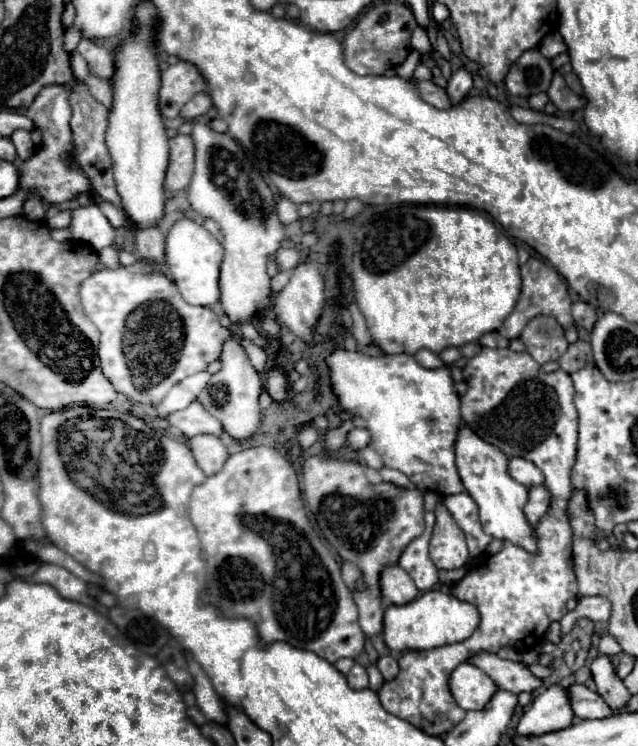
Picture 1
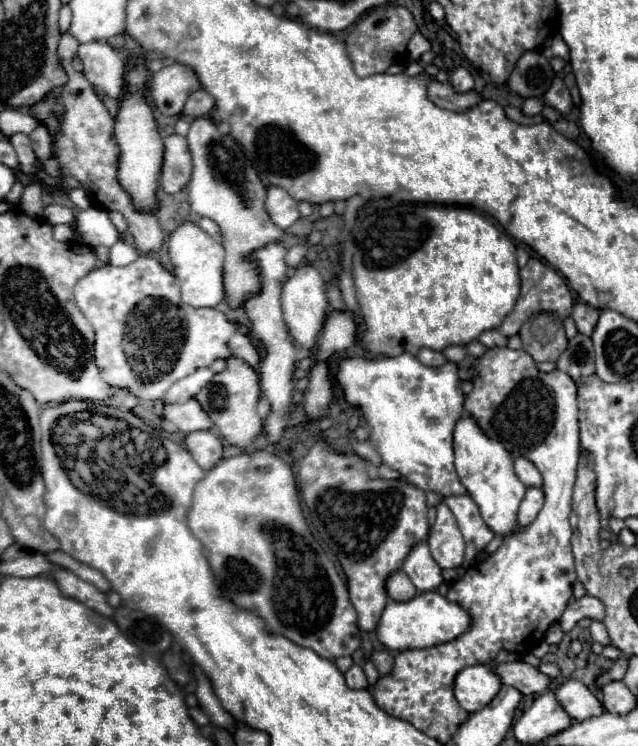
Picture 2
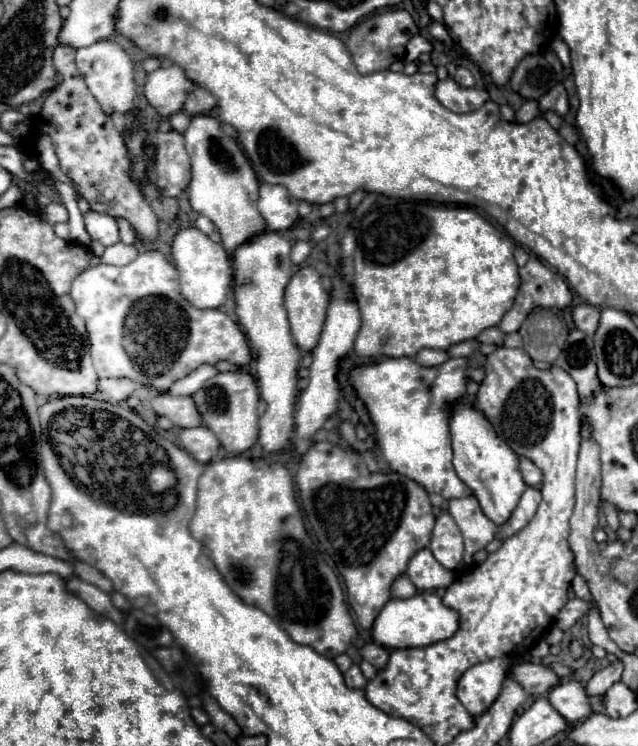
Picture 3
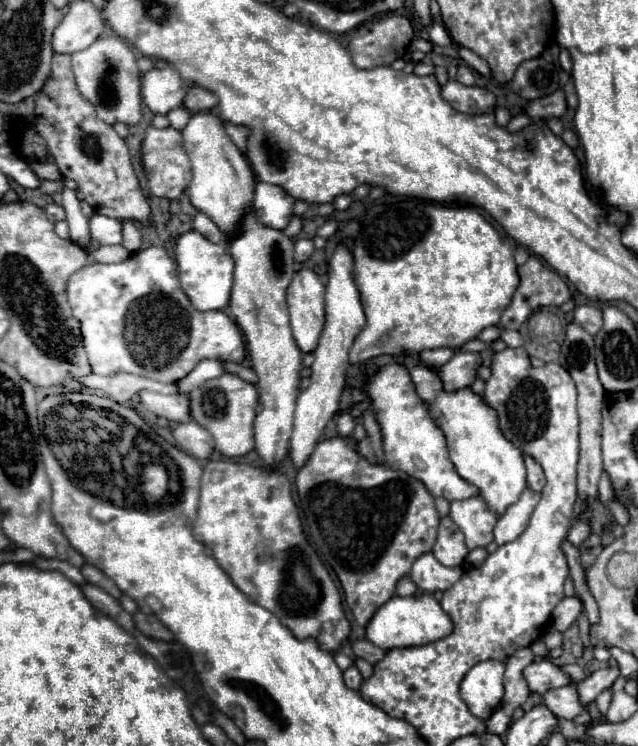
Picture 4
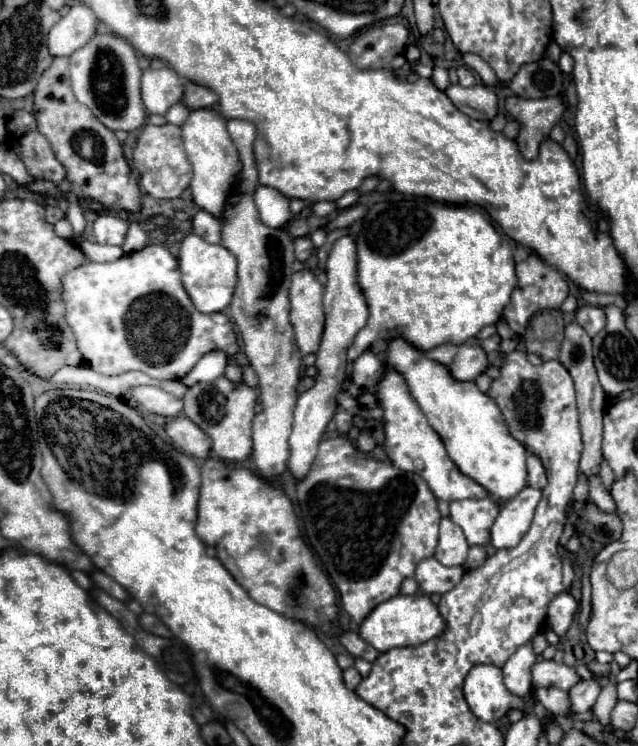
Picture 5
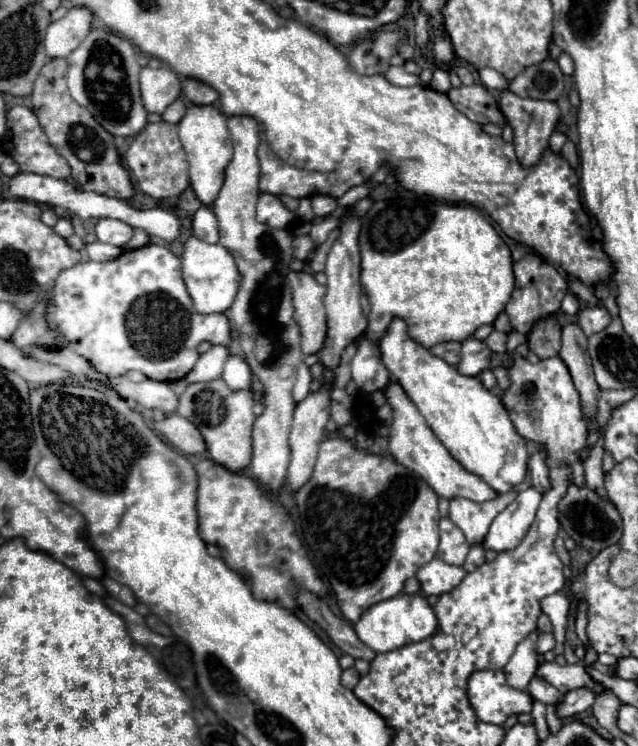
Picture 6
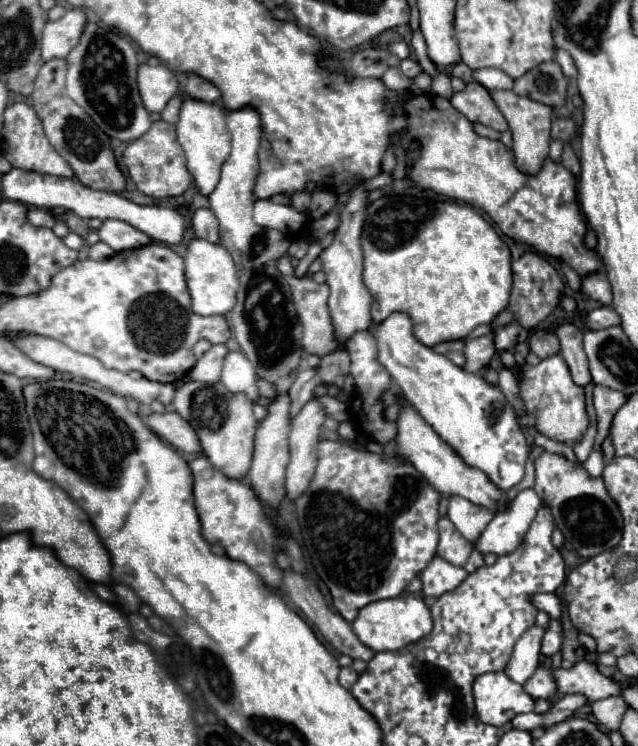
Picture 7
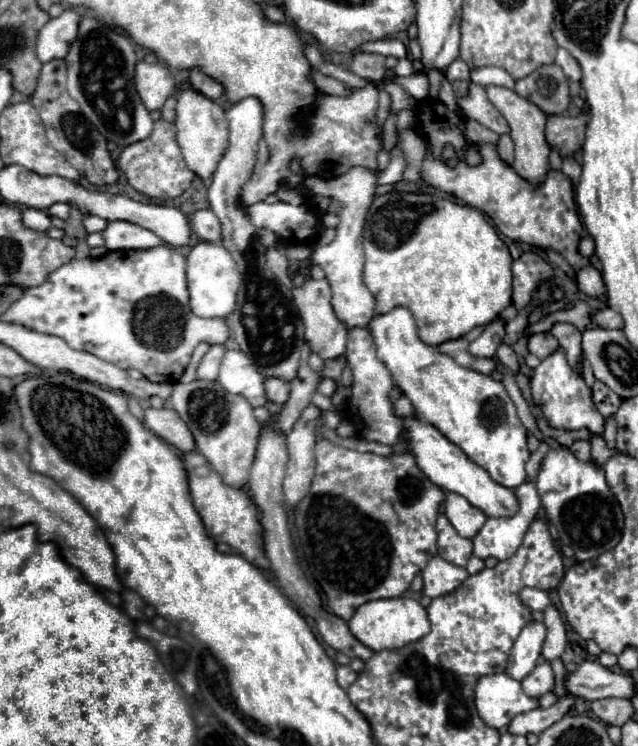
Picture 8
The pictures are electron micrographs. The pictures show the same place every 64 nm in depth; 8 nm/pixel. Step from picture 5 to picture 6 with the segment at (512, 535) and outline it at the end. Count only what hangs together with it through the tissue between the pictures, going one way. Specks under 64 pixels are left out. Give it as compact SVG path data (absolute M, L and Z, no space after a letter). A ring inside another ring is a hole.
M534 488L518 492L514 502L508 504L496 516L482 546L496 550L496 552L516 548L520 544L520 540L526 536L528 528L532 526L540 500L542 500L542 494Z

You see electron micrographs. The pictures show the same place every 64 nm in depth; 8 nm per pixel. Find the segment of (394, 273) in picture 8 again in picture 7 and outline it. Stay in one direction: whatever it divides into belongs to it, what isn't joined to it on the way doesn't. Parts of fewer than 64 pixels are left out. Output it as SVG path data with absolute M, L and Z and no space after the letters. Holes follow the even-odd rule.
M382 196L368 206L364 230L362 230L362 252L364 252L364 284L372 294L372 322L384 322L392 312L404 312L414 324L414 336L424 346L436 346L446 340L464 340L476 326L492 324L494 318L508 306L510 288L512 288L512 270L510 270L510 250L496 234L496 230L484 220L484 216L468 204L458 202L440 202L440 200L422 200L408 196Z

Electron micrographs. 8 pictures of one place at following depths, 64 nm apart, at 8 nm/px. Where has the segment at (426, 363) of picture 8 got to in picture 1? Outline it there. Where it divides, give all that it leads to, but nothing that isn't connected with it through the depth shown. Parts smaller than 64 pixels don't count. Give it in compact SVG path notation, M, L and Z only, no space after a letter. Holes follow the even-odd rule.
M462 428L456 440L456 466L462 478L466 492L474 498L480 508L480 522L486 534L498 540L508 540L530 554L538 552L538 540L532 524L524 514L524 506L528 502L528 488L508 476L508 456L502 454L496 446L484 444L474 432Z

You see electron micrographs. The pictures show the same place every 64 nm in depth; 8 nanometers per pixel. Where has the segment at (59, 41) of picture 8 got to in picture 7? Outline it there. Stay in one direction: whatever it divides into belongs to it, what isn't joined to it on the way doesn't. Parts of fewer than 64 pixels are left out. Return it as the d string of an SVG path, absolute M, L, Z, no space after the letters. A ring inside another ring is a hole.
M70 8L60 20L48 22L42 36L42 58L66 58L68 52L78 44L86 24L86 14L80 8Z

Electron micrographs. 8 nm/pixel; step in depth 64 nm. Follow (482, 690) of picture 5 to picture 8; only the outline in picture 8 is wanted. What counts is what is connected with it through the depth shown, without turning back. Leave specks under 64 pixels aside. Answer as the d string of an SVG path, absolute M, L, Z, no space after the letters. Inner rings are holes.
M488 674L476 684L476 708L480 718L492 728L504 728L522 712L538 708L538 700L524 694L518 680L508 674Z

